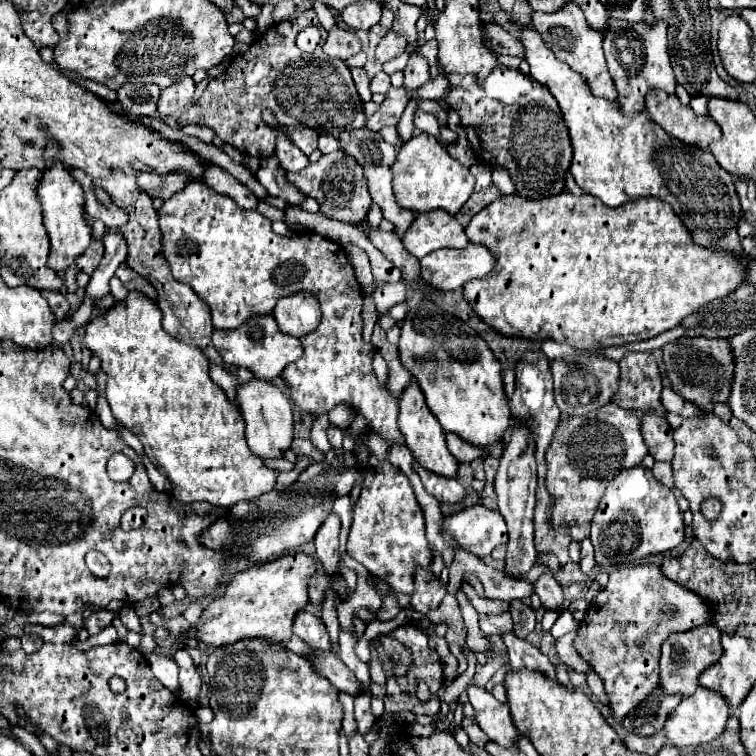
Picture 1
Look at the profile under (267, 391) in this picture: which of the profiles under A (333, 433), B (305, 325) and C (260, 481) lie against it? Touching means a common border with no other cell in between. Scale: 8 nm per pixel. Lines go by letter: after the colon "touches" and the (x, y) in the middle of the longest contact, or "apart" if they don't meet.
A: apart
B: apart
C: touches (245, 437)

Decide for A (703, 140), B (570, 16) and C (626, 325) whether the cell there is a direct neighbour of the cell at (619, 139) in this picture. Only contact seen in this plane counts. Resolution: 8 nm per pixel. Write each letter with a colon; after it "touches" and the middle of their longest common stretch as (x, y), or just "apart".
A: touches (670, 134)
B: touches (571, 69)
C: touches (675, 214)

